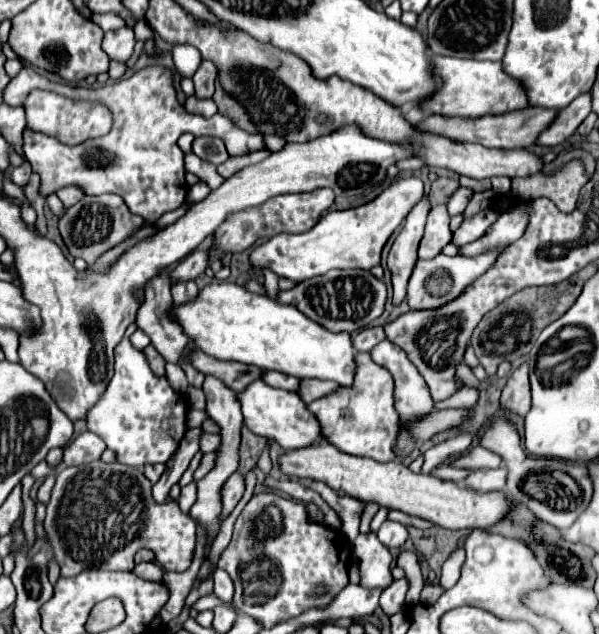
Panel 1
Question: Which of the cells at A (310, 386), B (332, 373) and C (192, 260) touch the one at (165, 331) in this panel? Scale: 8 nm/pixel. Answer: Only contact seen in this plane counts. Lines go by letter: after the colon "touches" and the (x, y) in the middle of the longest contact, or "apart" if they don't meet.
A: apart
B: touches (177, 323)
C: touches (170, 275)

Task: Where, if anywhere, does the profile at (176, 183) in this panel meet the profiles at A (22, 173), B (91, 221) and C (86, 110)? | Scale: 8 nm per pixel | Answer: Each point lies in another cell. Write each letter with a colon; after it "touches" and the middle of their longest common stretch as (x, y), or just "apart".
A: touches (28, 163)
B: touches (122, 199)
C: touches (72, 99)

